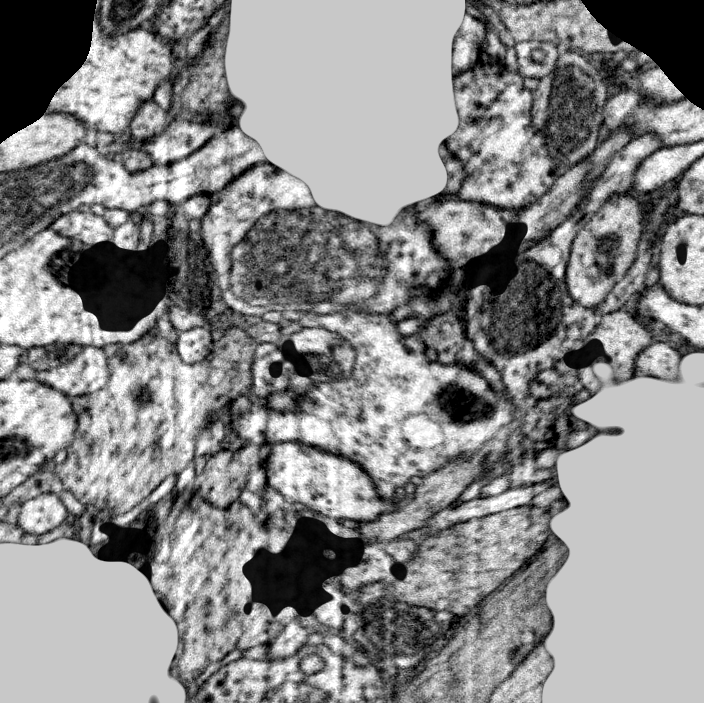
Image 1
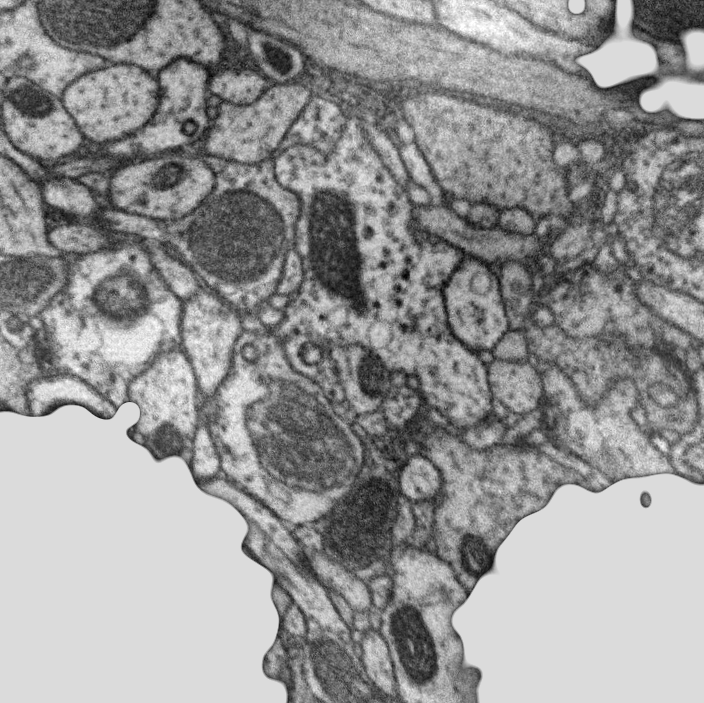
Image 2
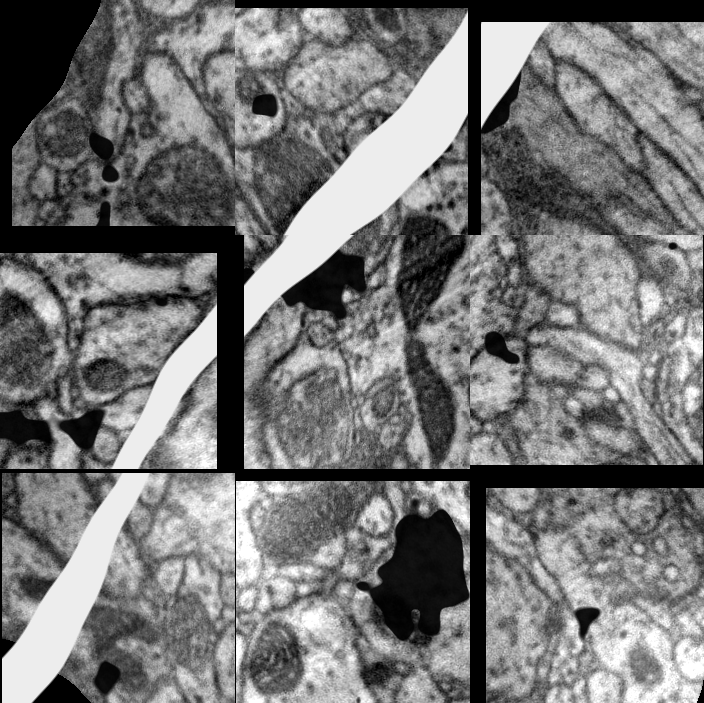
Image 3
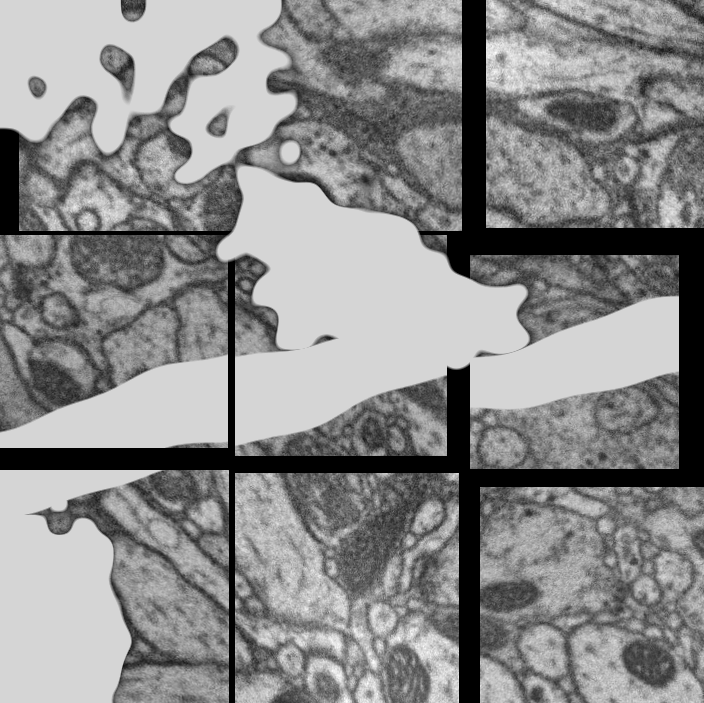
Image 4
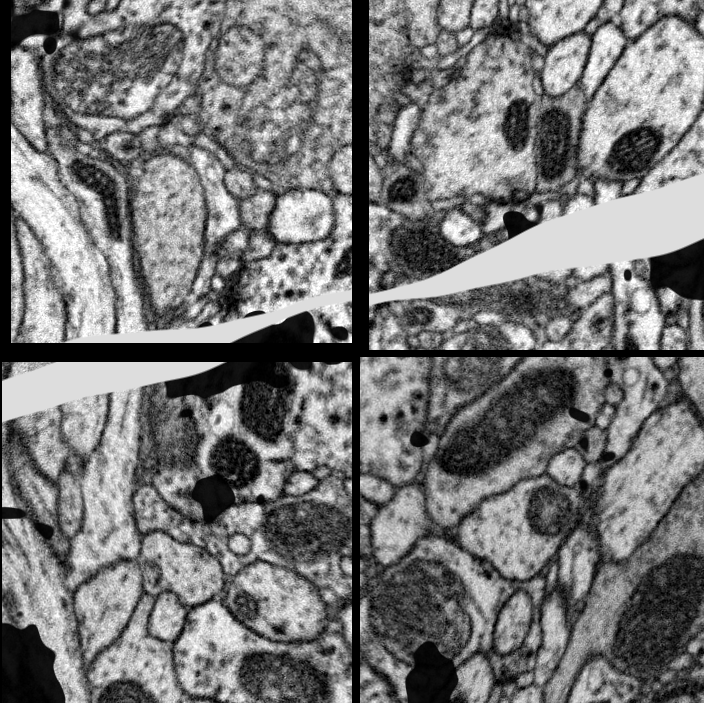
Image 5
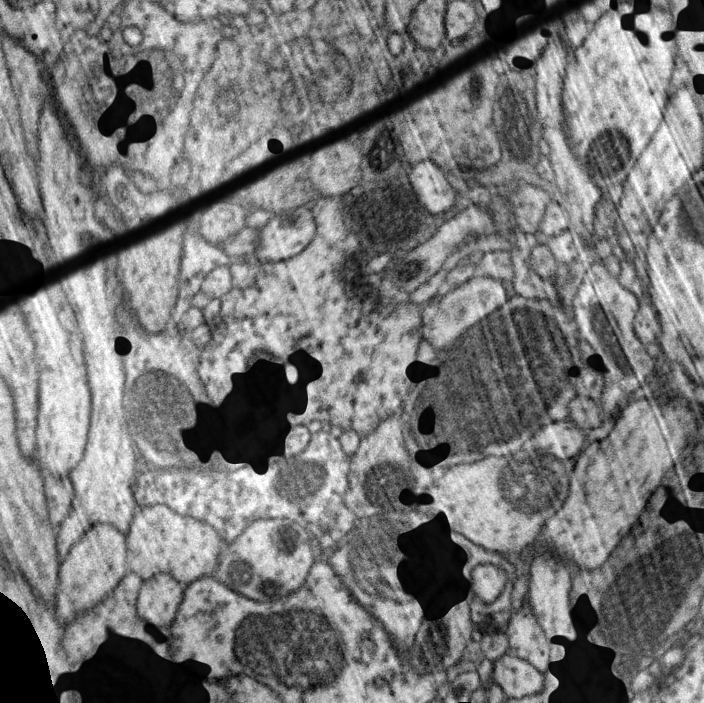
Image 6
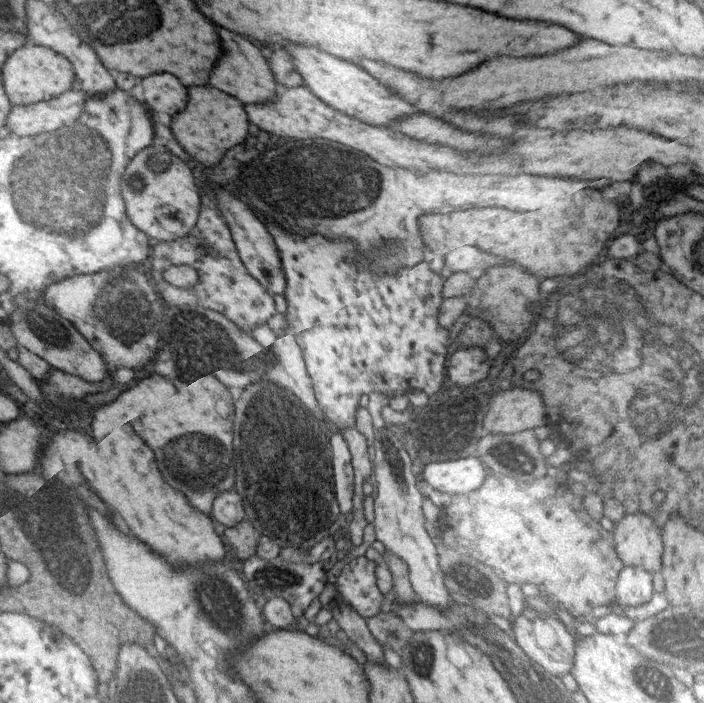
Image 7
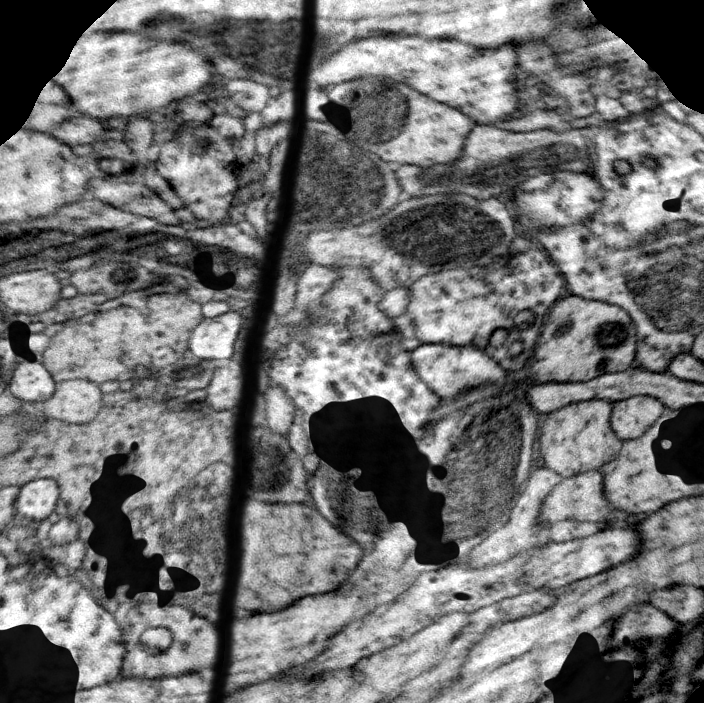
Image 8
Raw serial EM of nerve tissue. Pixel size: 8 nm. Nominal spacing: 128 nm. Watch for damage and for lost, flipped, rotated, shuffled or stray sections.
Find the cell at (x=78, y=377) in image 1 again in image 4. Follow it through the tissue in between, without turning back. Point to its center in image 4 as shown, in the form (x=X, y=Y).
(x=545, y=651)

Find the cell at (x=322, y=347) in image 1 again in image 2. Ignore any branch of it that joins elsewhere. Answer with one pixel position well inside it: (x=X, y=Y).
(x=366, y=382)

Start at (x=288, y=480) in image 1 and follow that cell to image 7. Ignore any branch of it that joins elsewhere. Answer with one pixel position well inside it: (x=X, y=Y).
(x=467, y=366)

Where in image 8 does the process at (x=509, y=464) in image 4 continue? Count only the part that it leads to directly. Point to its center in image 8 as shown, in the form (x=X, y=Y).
(x=224, y=390)

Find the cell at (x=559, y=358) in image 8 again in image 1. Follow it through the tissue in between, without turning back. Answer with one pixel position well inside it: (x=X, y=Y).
(x=601, y=252)

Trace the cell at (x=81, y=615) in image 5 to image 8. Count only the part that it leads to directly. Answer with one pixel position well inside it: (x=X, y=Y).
(x=581, y=498)

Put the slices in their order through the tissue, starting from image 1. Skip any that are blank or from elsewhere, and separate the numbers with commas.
1, 2, 3, 4, 5, 6, 7, 8

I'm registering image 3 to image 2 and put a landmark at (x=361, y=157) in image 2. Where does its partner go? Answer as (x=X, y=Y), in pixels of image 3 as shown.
(x=486, y=222)

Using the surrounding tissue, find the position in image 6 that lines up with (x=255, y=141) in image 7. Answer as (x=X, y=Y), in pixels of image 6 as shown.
(x=164, y=496)

